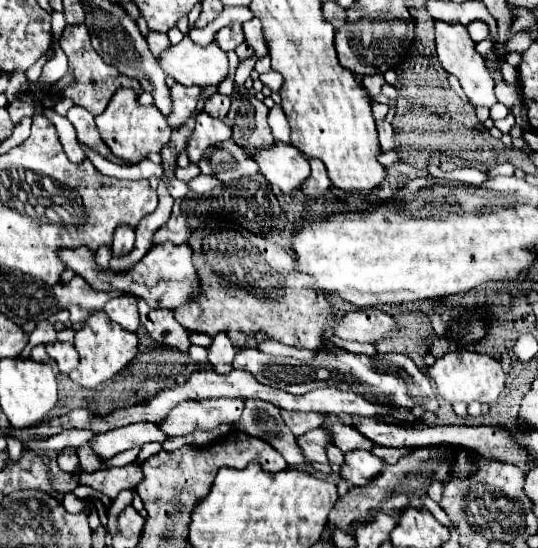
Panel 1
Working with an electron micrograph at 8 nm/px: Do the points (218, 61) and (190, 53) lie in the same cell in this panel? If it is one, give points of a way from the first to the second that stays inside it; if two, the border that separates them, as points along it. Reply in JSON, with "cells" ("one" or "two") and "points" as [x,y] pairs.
{"cells":"one","points":[[204,55]]}

